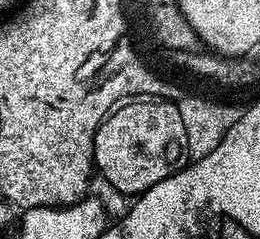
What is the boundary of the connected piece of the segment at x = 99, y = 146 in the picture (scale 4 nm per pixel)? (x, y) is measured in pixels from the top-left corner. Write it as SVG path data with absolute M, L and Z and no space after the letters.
M132 99L112 110L98 128L92 144L92 159L95 168L120 193L139 195L146 192L154 183L162 183L170 175L183 169L189 160L186 130L176 101L159 99Z

